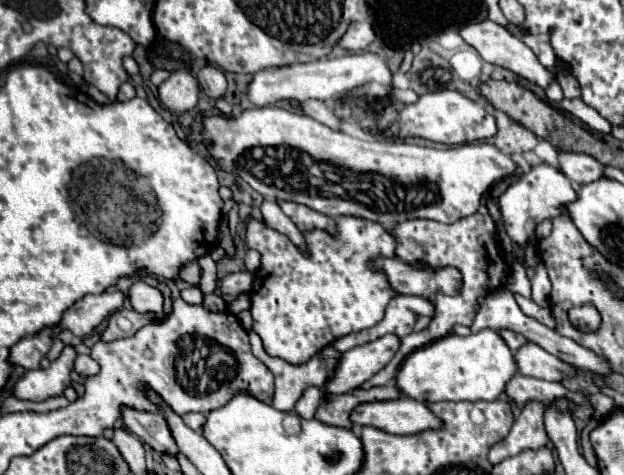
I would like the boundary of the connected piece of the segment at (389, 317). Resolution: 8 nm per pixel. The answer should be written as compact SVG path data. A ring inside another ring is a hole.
M396 295L388 307L386 307L386 315L384 319L370 327L370 329L364 329L360 333L350 333L350 335L344 335L340 339L336 339L332 343L332 347L340 353L356 347L356 345L364 345L364 343L370 343L374 339L380 339L388 333L396 335L396 337L406 337L414 331L414 323L416 323L416 315L428 315L432 317L434 313L434 307L432 303L426 299L426 297L416 297L416 295Z

